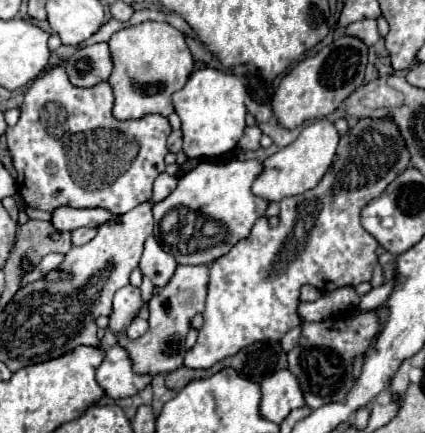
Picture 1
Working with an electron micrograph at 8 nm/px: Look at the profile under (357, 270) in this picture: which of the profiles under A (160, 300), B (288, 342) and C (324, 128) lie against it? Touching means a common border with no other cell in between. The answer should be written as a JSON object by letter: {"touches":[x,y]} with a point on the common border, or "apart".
{"A":{"touches":[206,289]},"B":{"touches":[289,330]},"C":{"touches":[320,179]}}

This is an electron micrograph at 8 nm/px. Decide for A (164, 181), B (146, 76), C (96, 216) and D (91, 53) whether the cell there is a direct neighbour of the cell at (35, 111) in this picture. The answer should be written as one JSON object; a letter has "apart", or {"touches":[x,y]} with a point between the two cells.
{"A":{"touches":[152,184]},"B":{"touches":[127,119]},"C":{"touches":[88,207]},"D":{"touches":[79,86]}}

